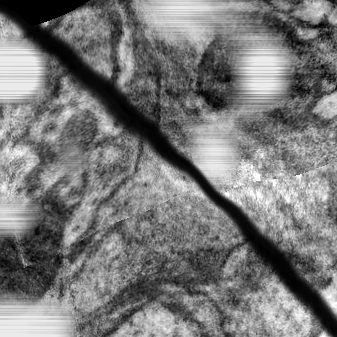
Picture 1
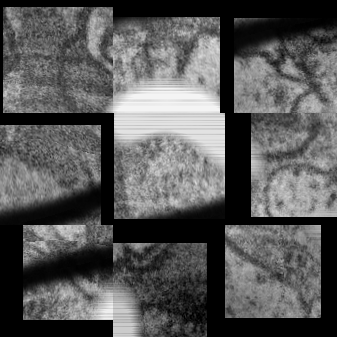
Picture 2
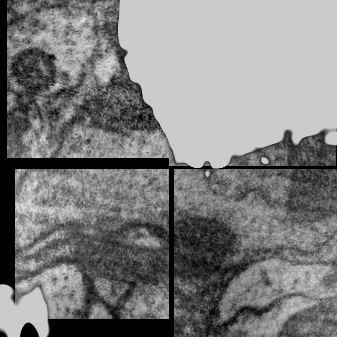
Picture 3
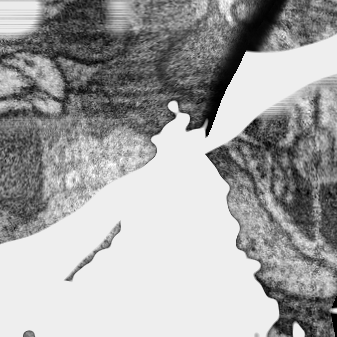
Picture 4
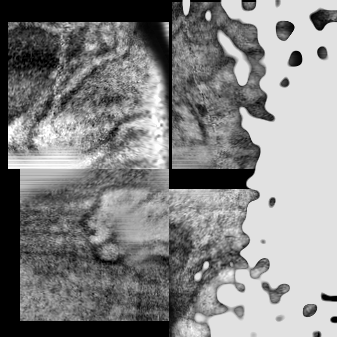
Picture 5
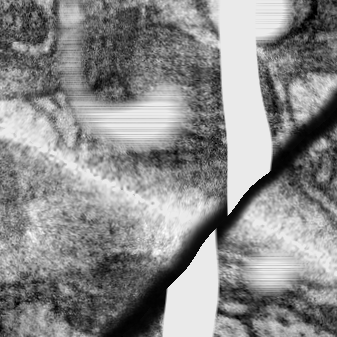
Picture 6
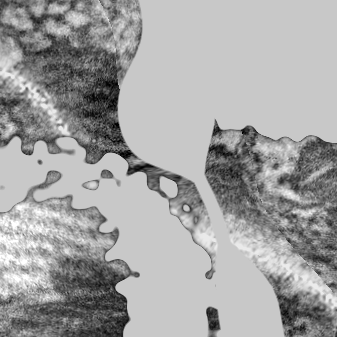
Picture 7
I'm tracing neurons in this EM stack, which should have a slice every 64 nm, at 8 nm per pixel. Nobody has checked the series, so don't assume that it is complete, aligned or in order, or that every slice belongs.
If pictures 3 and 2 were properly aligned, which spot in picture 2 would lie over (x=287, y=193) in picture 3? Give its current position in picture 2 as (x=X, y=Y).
(x=131, y=202)

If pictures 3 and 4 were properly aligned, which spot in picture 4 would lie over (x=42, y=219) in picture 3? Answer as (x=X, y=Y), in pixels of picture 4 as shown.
(x=266, y=260)

